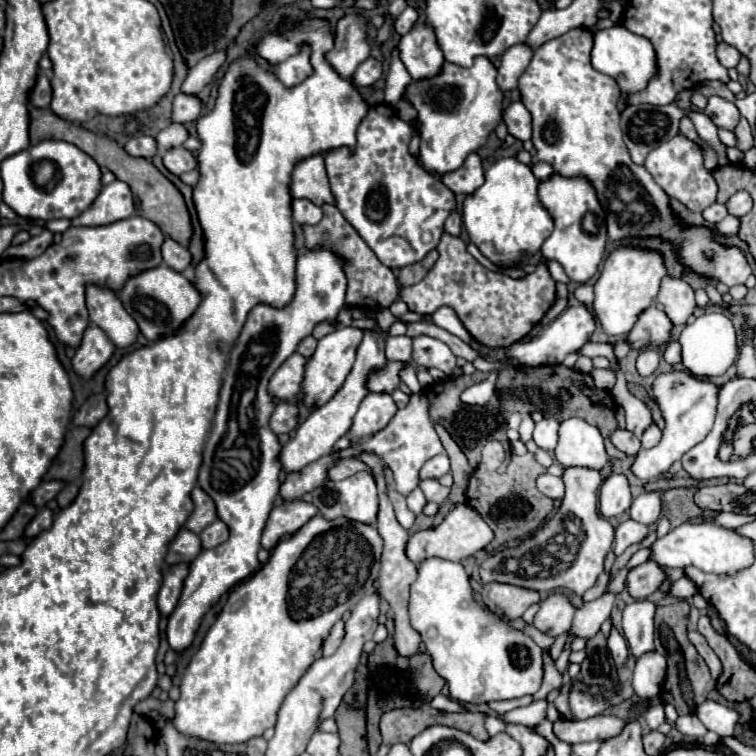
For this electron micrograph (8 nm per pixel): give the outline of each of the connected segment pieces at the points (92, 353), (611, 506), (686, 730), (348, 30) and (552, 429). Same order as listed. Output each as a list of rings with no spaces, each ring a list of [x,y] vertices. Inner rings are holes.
[[[88,325],[76,355],[72,357],[72,367],[80,377],[90,379],[102,365],[108,363],[112,353],[114,343],[106,337],[106,333],[96,325]]]
[[[612,475],[602,483],[600,499],[598,499],[602,517],[606,519],[618,517],[630,509],[630,503],[632,503],[632,495],[628,487],[628,479],[624,475]]]
[[[694,713],[680,715],[680,717],[676,719],[676,729],[678,729],[680,733],[690,735],[690,737],[696,737],[696,739],[704,737],[704,735],[706,735],[706,731],[708,731],[708,729],[702,725],[702,721],[700,721]]]
[[[346,13],[336,25],[336,43],[326,59],[342,77],[350,77],[368,57],[368,21],[362,13]]]
[[[542,419],[534,425],[534,433],[532,433],[532,439],[538,447],[546,449],[546,451],[552,451],[556,447],[556,421],[554,419]]]

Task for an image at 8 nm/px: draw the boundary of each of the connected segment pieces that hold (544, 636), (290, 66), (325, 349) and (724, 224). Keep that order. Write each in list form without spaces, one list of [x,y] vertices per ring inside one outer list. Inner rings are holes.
[[[528,625],[524,631],[526,631],[526,633],[536,641],[536,645],[542,647],[542,649],[550,649],[550,647],[554,645],[554,641],[556,641],[556,637],[548,635],[548,633],[542,633],[542,631],[538,631],[538,629],[532,627],[532,625]]]
[[[302,49],[298,55],[292,55],[288,61],[276,65],[276,67],[270,67],[278,79],[286,85],[286,87],[294,87],[298,85],[302,79],[306,79],[310,73],[312,73],[312,67],[310,67],[310,51],[308,49]]]
[[[344,327],[344,329],[334,331],[334,333],[326,335],[326,337],[322,337],[318,341],[316,351],[314,351],[314,355],[310,357],[310,361],[306,365],[306,375],[304,375],[304,383],[302,383],[304,403],[308,407],[310,405],[324,405],[342,387],[342,383],[346,381],[346,375],[350,373],[350,369],[354,365],[356,351],[358,351],[358,345],[360,345],[362,337],[364,337],[364,329],[360,329],[360,327]]]
[[[728,215],[724,221],[716,223],[716,233],[722,233],[722,235],[734,235],[738,231],[738,225],[740,225],[740,219],[734,219],[732,215]]]

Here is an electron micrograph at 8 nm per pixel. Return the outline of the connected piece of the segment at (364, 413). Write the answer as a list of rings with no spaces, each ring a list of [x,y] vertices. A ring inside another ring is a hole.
[[[370,393],[360,403],[358,413],[354,415],[354,423],[350,429],[350,439],[360,441],[364,437],[372,437],[380,429],[388,425],[388,421],[398,411],[392,395],[388,393]]]

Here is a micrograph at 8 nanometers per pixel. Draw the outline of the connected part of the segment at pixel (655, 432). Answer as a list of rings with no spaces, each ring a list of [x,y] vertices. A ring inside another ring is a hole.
[[[652,423],[646,431],[644,431],[644,435],[642,435],[642,447],[654,447],[654,445],[658,445],[660,443],[660,437],[662,437],[662,431]]]

